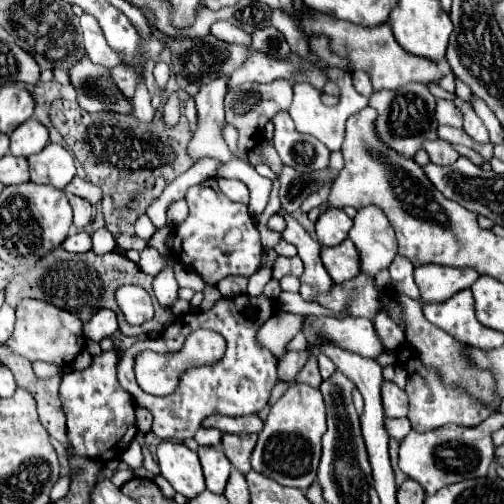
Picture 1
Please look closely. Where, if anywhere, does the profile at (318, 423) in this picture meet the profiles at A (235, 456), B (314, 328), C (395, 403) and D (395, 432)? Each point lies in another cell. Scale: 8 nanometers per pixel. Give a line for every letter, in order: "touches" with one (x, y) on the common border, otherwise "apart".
A: touches (251, 452)
B: apart
C: apart
D: apart

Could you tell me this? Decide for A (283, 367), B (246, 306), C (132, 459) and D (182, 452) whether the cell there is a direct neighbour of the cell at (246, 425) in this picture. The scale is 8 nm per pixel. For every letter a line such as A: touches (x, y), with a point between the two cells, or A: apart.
A: apart
B: touches (228, 415)
C: apart
D: apart

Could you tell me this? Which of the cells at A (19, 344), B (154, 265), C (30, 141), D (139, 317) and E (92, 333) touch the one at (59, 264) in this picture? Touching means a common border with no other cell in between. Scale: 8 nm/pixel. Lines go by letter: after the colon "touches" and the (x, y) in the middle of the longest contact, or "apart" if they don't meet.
A: touches (52, 304)
B: touches (143, 270)
C: apart
D: touches (128, 284)
E: touches (98, 310)

